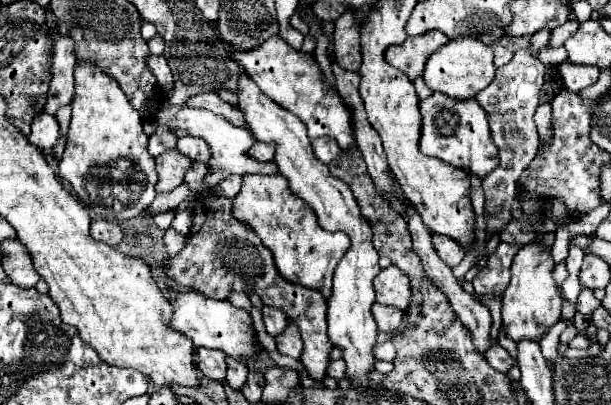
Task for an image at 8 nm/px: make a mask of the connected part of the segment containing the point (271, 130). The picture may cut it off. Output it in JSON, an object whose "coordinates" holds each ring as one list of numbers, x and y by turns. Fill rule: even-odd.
{"coordinates":[[244,71,238,79,238,107,244,113,254,139,276,145,274,165,278,167,278,173,284,175,290,181,290,189,300,199,304,199,308,207,312,207,312,211,318,217,318,225,326,231,344,231,352,241,350,249,340,259,334,273,334,293,328,299,328,337,336,347,344,349,342,359,348,365,348,377,352,379,352,387,368,385,366,371,374,369,376,359,372,357,372,347,376,345,378,331,370,311,374,303,372,279,380,273,378,253,372,245,370,225,366,223,366,219,362,219,350,187,340,179,334,179,328,171,328,165,318,163,318,159,314,157,310,139,306,135,306,127,300,123,300,119,282,111,282,107,278,107,272,99,262,95,262,91]]}

